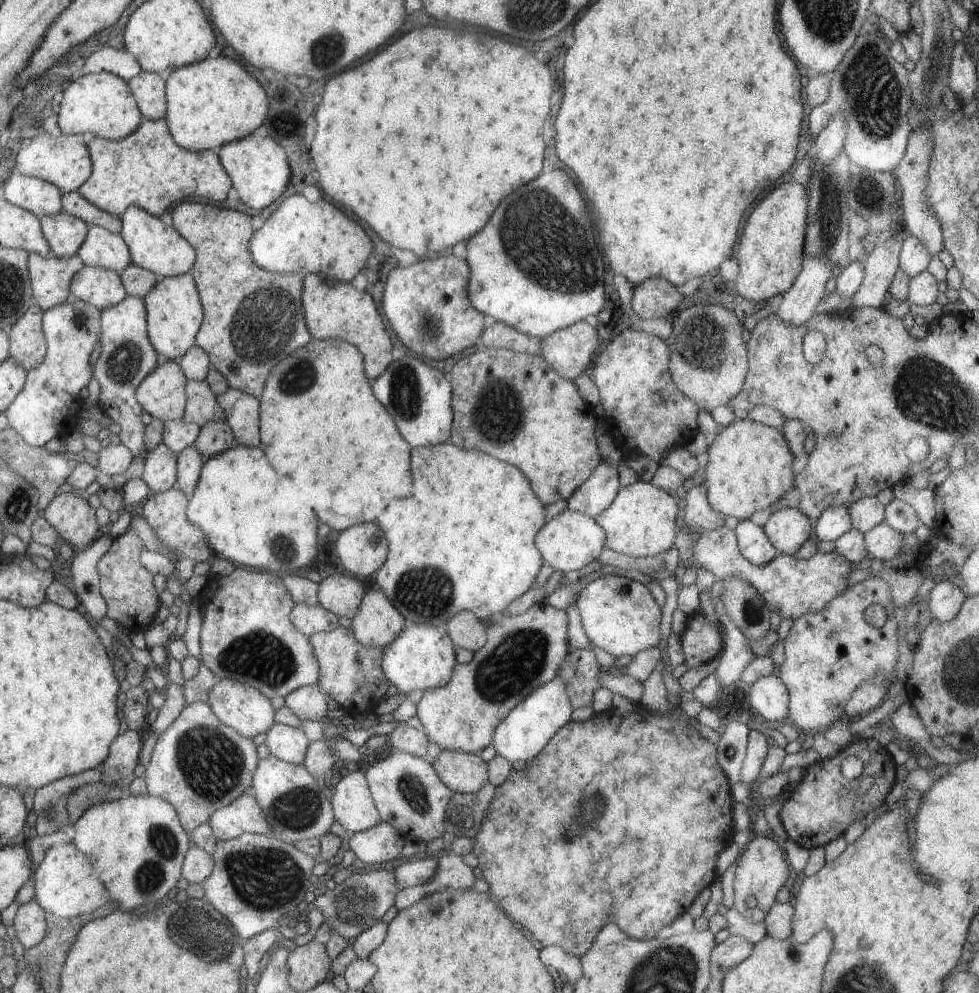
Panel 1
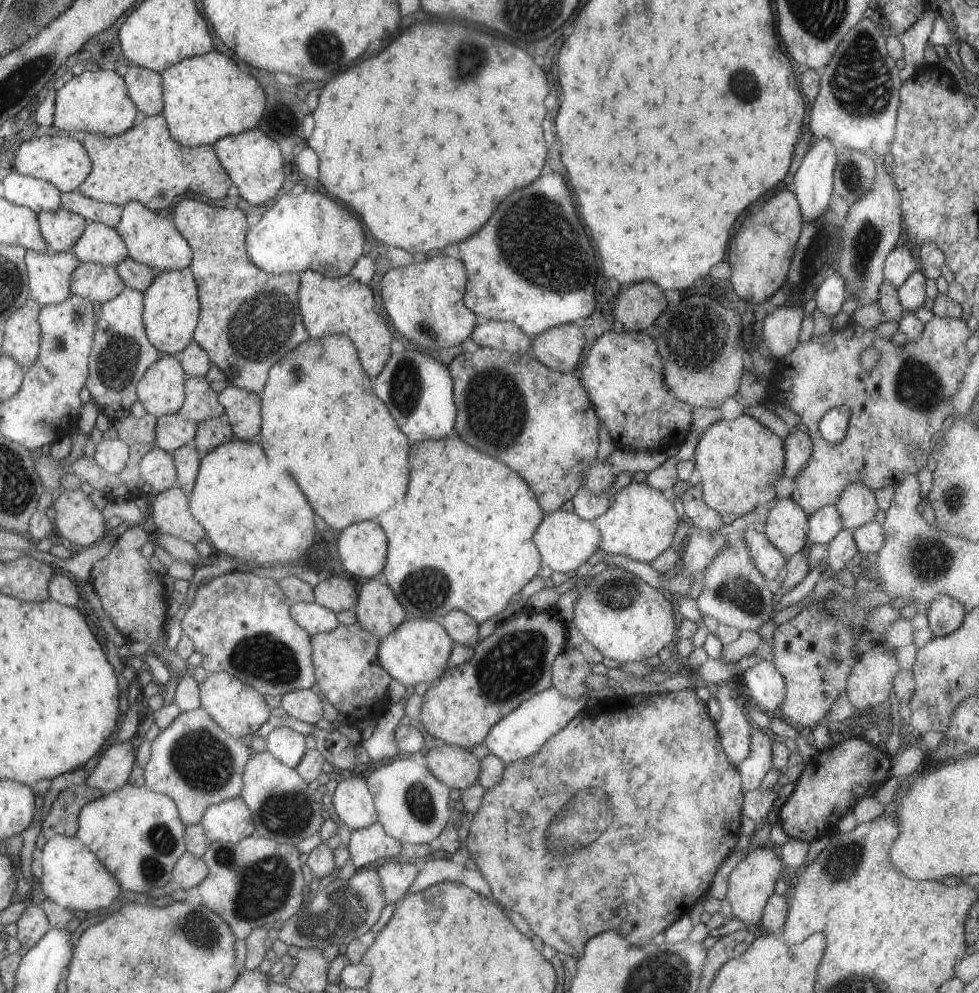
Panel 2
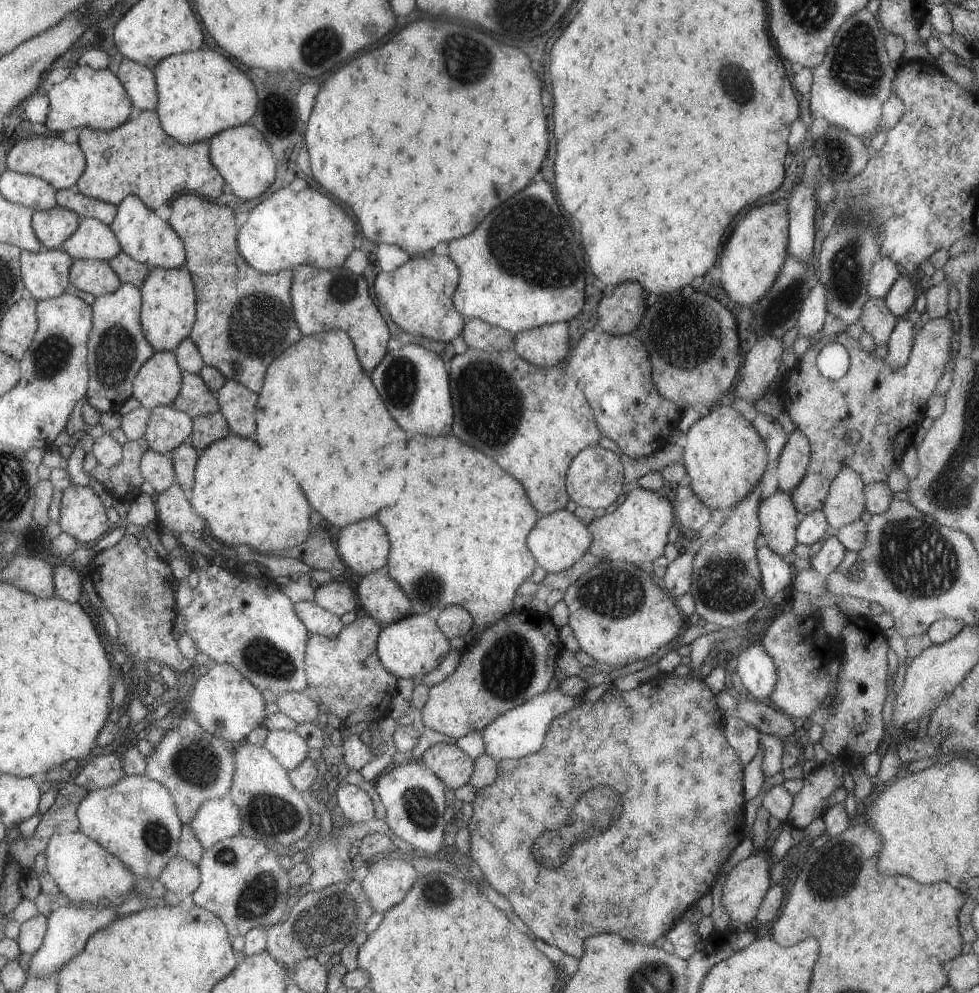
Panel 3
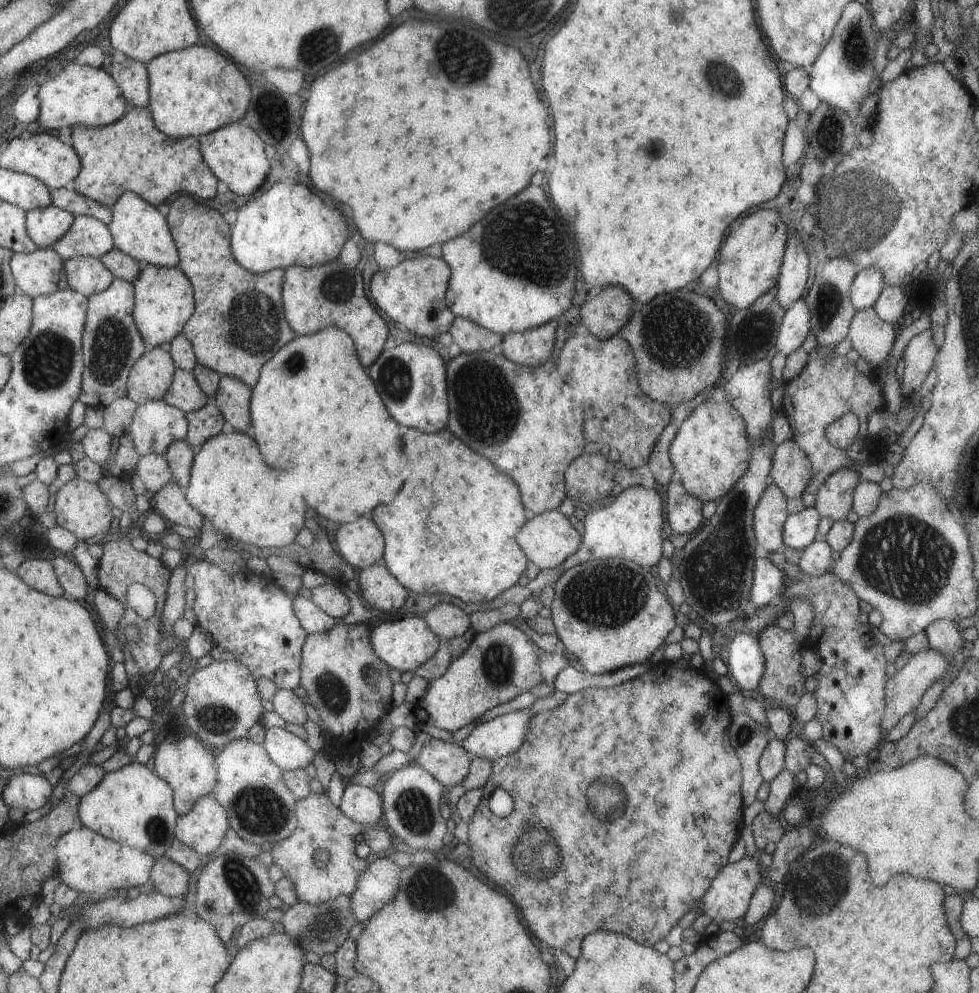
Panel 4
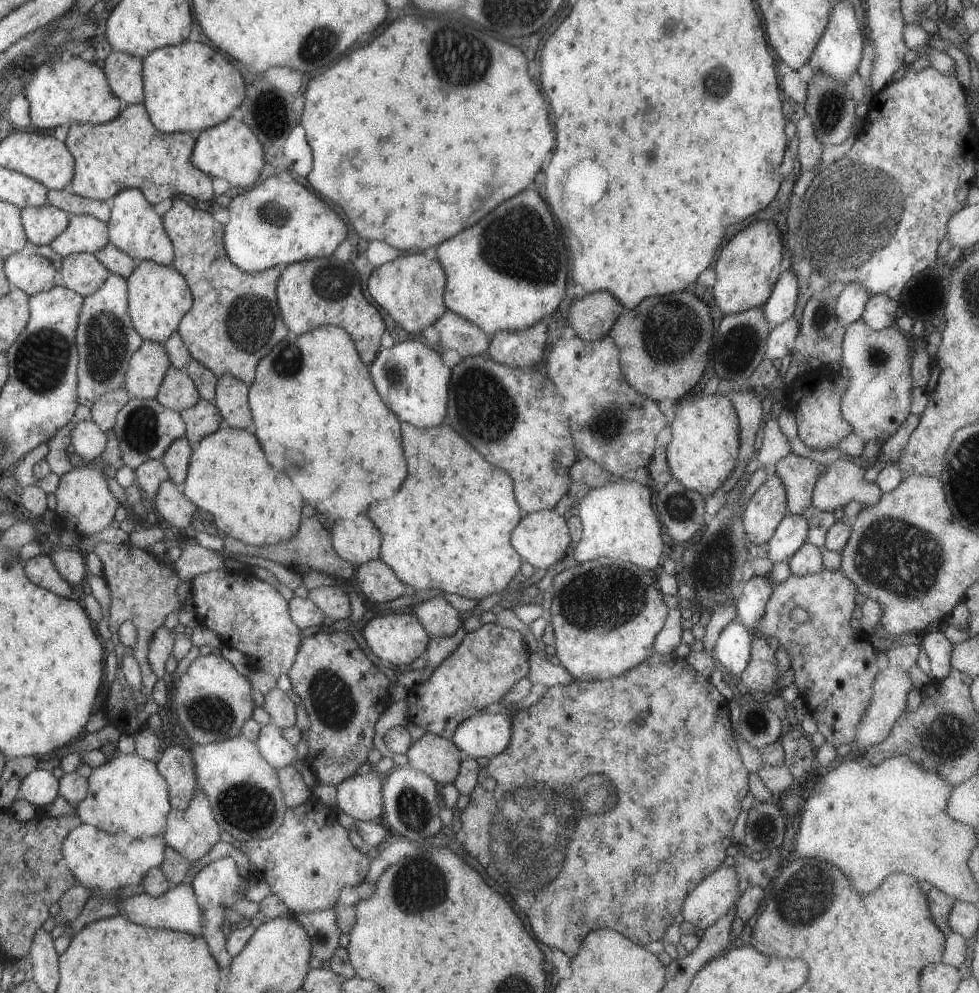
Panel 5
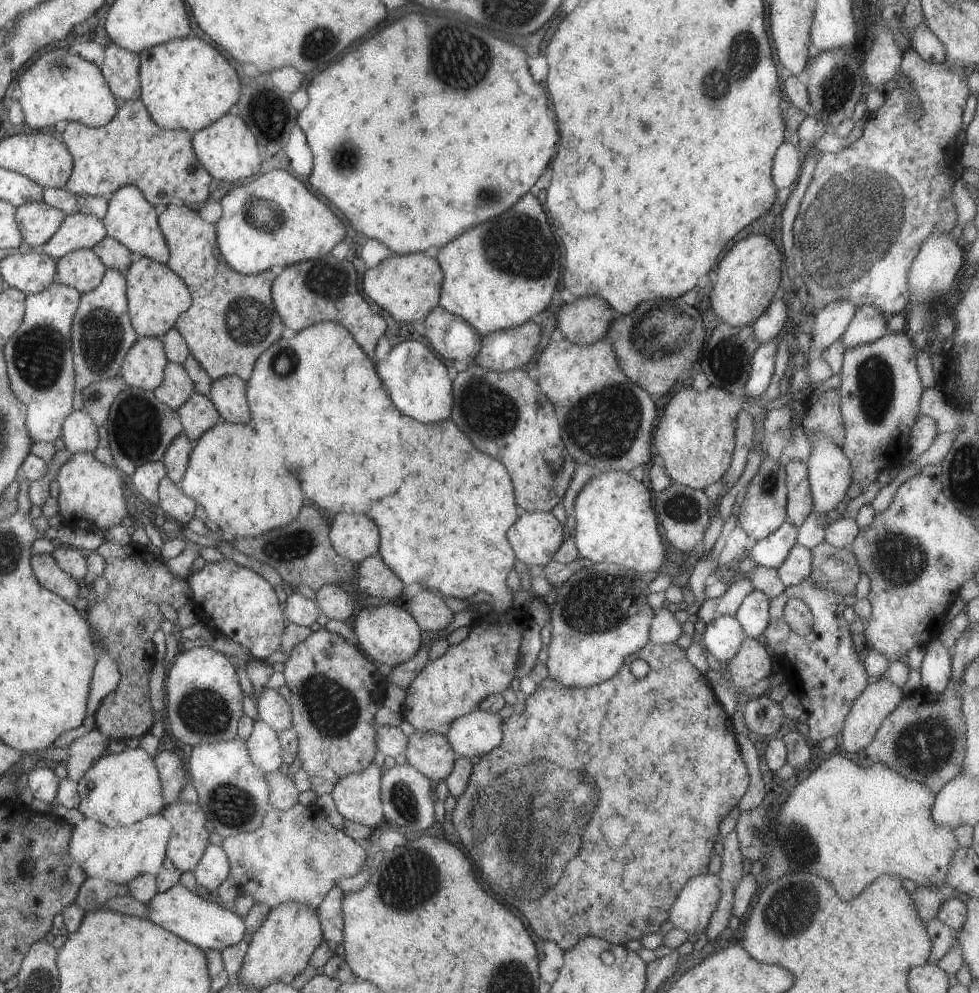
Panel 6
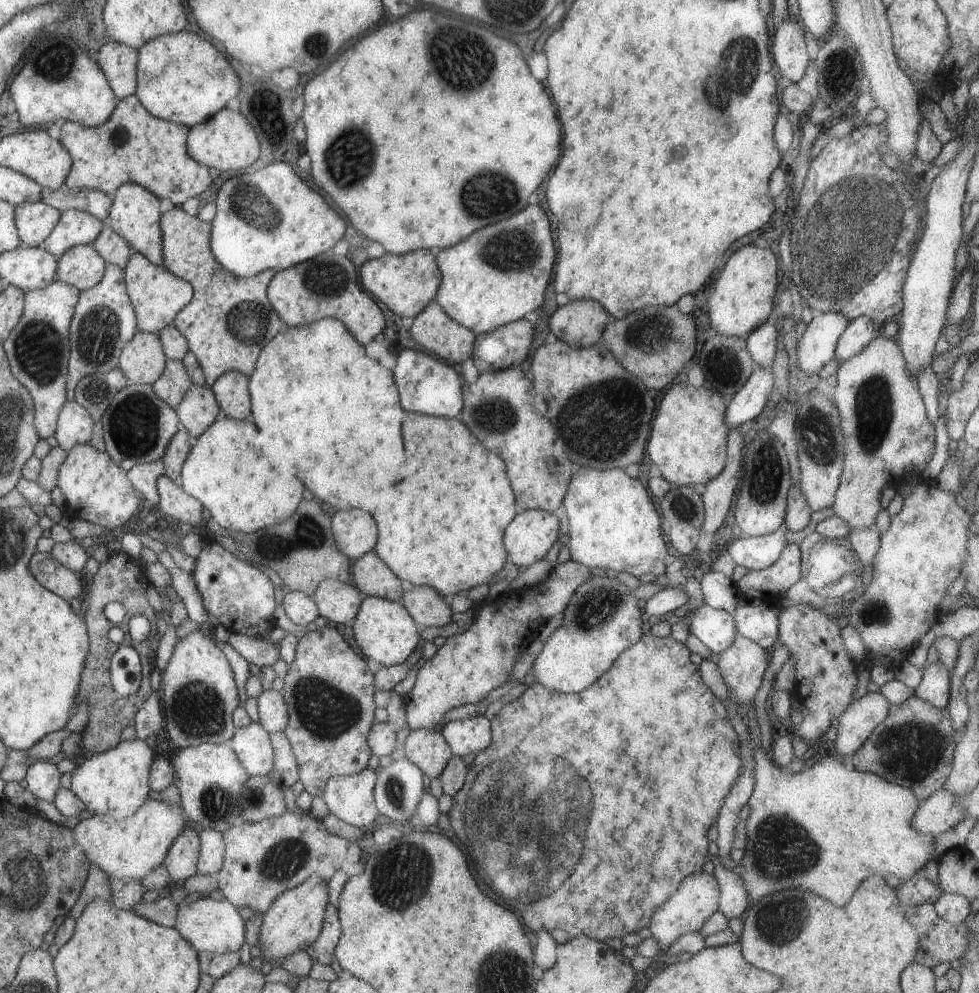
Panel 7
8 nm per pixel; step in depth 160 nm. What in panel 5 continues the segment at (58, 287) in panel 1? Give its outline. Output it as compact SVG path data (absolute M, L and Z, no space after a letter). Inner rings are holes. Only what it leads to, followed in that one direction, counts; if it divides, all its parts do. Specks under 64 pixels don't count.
M10 253L4 260L4 273L9 286L17 287L27 296L48 291L58 279L51 261L41 255Z

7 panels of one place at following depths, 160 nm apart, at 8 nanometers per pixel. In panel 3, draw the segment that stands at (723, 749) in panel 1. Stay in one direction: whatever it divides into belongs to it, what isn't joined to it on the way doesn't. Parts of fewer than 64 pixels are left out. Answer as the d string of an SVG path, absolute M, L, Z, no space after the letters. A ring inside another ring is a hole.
M725 718L724 736L727 744L735 751L742 765L746 765L755 756L759 748L759 731L741 719Z

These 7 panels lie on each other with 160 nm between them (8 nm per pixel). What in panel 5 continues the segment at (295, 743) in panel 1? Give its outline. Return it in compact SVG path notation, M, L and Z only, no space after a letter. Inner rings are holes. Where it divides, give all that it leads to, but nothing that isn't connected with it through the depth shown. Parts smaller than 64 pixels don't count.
M267 724L261 726L254 742L261 756L275 769L292 765L297 760L295 747L280 733L280 730Z

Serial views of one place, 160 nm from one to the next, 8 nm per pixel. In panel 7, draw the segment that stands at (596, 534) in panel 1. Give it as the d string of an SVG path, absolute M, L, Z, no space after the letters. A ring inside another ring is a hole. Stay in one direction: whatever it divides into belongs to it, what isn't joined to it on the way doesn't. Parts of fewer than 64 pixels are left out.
M524 509L503 532L503 548L507 560L518 567L527 567L544 559L559 536L558 519L540 509Z

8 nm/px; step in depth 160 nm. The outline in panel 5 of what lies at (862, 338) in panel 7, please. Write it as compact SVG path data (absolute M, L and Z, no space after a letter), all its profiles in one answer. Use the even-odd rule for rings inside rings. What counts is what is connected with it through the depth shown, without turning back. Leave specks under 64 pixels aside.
M876 294L868 298L859 319L871 330L878 331L895 325L895 320L899 314L897 301L889 298L886 294Z

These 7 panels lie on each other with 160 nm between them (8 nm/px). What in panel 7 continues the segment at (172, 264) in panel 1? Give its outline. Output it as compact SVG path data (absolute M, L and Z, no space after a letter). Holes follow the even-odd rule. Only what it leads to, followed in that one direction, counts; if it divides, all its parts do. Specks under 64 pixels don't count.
M123 183L117 187L105 221L111 230L115 231L132 251L141 253L151 264L162 264L162 236L159 228L159 199L148 190L135 183Z

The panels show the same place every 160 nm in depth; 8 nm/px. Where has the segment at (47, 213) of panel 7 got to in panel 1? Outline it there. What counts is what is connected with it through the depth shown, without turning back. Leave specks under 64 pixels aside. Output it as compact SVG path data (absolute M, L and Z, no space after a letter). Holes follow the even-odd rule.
M63 210L39 220L41 232L55 257L70 257L76 254L88 231L86 222Z

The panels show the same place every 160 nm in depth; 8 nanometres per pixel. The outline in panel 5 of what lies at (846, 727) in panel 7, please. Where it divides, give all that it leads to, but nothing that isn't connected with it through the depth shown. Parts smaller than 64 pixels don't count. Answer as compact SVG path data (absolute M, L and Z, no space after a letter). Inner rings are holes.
M889 665L880 670L872 682L872 697L867 710L862 714L857 725L856 737L851 746L863 750L868 746L880 743L889 736L889 730L897 717L905 710L908 692L913 688L909 679L909 671L898 666Z

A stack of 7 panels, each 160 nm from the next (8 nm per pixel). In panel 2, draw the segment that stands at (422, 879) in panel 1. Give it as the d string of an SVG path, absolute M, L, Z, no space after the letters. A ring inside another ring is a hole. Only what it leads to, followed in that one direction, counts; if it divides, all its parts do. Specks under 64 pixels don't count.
M395 859L378 868L377 876L387 904L396 904L400 901L409 886L413 884L417 873L413 860Z

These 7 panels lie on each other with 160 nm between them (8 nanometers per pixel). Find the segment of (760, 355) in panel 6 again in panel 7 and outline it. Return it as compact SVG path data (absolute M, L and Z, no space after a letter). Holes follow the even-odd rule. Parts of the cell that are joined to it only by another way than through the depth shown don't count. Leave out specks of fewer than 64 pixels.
M756 366L747 382L726 405L725 424L727 424L727 430L739 428L745 421L754 419L761 413L771 386L773 386L771 374L770 369L765 370L761 366Z

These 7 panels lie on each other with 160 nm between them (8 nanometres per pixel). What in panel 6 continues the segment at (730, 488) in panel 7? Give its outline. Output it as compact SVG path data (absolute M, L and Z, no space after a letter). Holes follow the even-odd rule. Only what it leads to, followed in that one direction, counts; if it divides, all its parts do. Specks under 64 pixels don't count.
M739 410L736 416L732 459L721 478L721 481L729 484L729 488L739 478L743 468L745 468L747 454L752 449L753 423L753 417L749 415L747 410Z

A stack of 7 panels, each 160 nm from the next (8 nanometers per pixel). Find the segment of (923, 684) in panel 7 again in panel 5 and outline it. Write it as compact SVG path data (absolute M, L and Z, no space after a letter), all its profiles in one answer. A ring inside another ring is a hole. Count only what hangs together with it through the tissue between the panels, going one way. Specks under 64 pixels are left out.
M943 630L934 631L930 634L923 633L920 646L930 662L930 682L940 681L949 674L950 656L952 653L951 642L943 635Z

